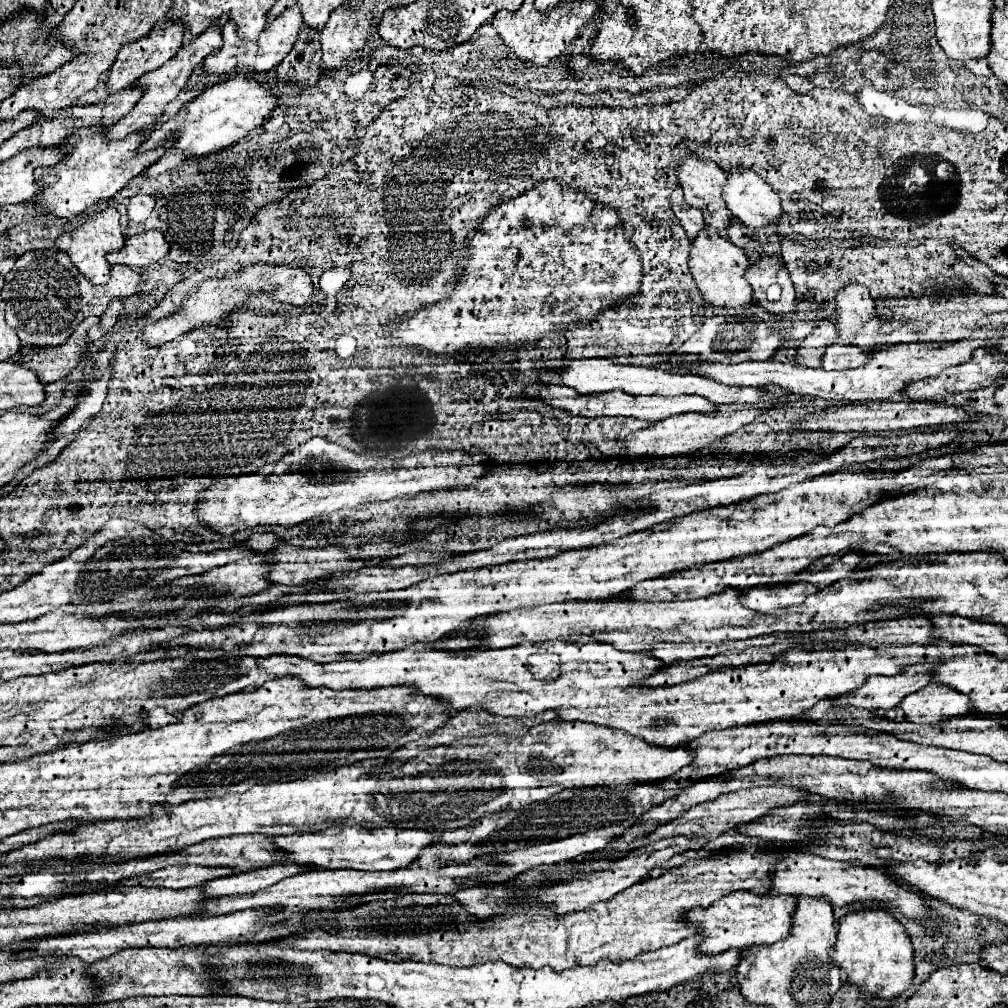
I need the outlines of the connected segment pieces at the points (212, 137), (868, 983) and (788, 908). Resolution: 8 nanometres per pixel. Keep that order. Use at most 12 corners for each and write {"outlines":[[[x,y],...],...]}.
{"outlines":[[[248,75],[206,89],[158,123],[140,151],[222,151],[272,117],[276,97]],[[884,909],[838,921],[848,983],[894,999],[914,979],[912,943]],[[732,893],[684,919],[702,955],[790,935],[794,895]]]}

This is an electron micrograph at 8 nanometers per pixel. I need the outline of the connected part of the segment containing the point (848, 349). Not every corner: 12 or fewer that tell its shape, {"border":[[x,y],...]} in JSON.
{"border":[[854,345],[826,349],[824,369],[854,369],[868,363],[872,351]]}

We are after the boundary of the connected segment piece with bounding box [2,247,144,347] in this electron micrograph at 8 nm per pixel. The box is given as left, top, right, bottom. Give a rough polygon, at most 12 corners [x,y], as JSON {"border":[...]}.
{"border":[[52,247],[18,257],[6,275],[6,321],[22,343],[56,347],[102,297],[142,291],[112,265],[96,287]]}

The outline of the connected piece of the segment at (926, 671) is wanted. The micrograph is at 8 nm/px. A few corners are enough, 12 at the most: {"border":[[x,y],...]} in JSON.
{"border":[[934,667],[872,675],[834,699],[837,707],[892,709],[930,683]]}

